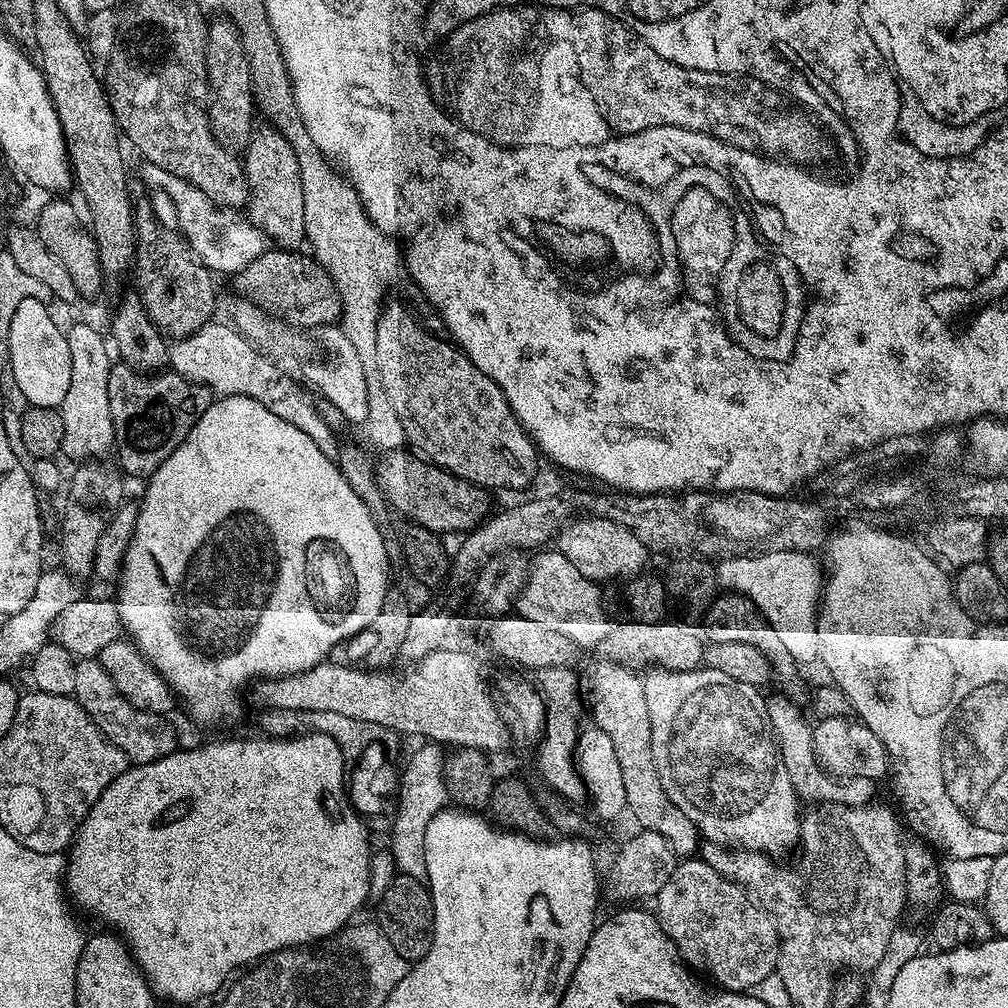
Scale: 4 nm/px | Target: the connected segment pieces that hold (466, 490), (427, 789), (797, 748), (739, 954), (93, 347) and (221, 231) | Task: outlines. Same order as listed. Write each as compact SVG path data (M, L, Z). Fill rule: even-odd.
M408 450L389 452L379 458L381 460L375 465L378 486L397 513L400 511L404 516L413 516L412 520L417 525L435 534L464 534L477 527L476 508L484 508L488 504L489 493L485 489L445 472L443 468Z
M426 742L416 749L409 758L404 770L399 775L400 797L404 802L395 809L390 827L390 851L393 858L410 858L412 854L420 854L422 848L422 830L430 818L430 814L445 809L450 793L444 777L445 751L437 744Z
M784 694L779 696L768 696L768 721L772 723L772 733L776 735L776 745L782 758L782 766L786 766L786 774L790 774L790 782L794 786L797 797L801 801L808 802L831 802L833 804L867 804L873 799L872 796L878 788L877 781L870 778L858 778L850 776L841 778L832 775L823 764L816 759L816 752L812 748L811 723L804 721L800 708L793 699Z
M688 858L677 863L670 878L654 898L654 904L654 914L663 932L674 942L684 963L697 973L710 975L725 991L750 992L763 978L775 973L780 953L780 936L772 917L743 887L727 879L704 860Z
M76 324L67 329L70 346L70 390L60 403L62 414L62 452L72 462L87 462L93 458L104 458L113 451L116 443L114 422L110 418L110 398L108 379L112 369L113 357L108 357L110 344L92 324Z
M145 163L144 184L148 188L161 188L172 199L172 208L176 211L175 227L184 235L186 242L192 248L192 253L201 264L206 265L213 274L241 272L254 258L258 258L266 251L266 237L258 226L254 226L243 211L235 208L221 208L198 186L185 180L179 180L174 174L162 170L158 166Z

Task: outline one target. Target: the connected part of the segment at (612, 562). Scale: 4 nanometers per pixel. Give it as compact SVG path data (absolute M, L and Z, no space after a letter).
M580 514L577 520L571 520L559 529L554 544L563 556L570 558L575 568L586 574L586 578L597 582L616 580L619 576L631 578L641 575L647 569L644 567L648 564L650 550L629 535L626 526L595 514Z

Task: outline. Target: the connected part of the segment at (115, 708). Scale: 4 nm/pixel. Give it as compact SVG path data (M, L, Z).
M80 658L76 661L74 670L74 698L96 721L102 734L115 748L120 748L122 754L133 765L154 762L177 751L176 732L172 729L168 716L159 716L153 712L140 710L138 706L130 706L130 702L120 693L118 686L110 679L110 674L102 670L99 659Z

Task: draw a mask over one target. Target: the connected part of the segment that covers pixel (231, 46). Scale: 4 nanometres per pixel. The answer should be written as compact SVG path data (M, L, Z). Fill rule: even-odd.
M216 18L208 24L208 41L204 47L206 83L210 89L210 99L206 104L208 121L212 132L222 147L229 150L243 150L248 147L254 123L254 97L252 94L252 75L250 62L244 49L244 37L238 26L227 18Z

